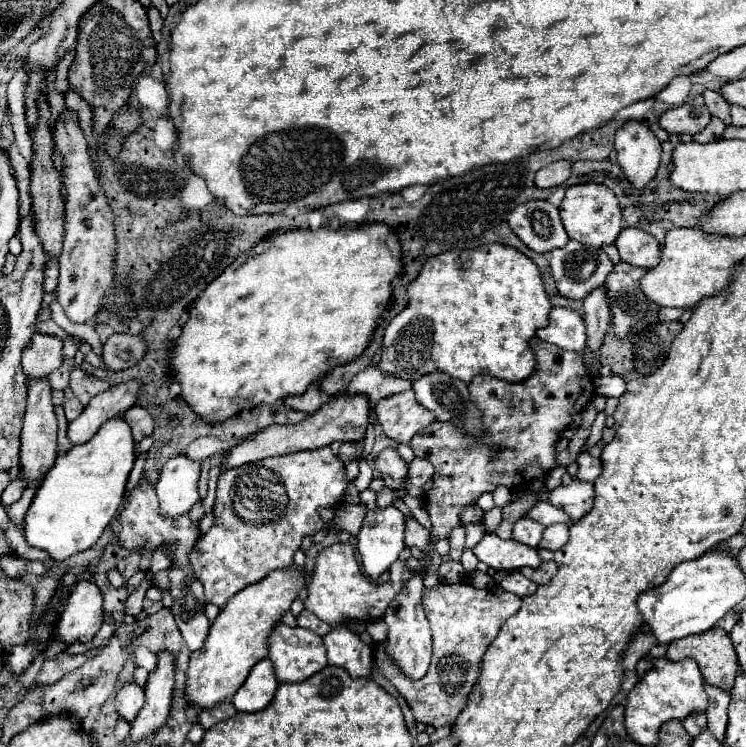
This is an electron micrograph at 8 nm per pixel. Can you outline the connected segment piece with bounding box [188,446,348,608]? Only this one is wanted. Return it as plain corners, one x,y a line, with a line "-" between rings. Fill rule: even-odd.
330,446
264,458
254,464
244,464
222,472
218,478
218,496
214,504
214,526
198,540
192,554
188,556
196,578
204,586
204,600
222,608
236,592
262,580
268,572
290,568
292,554
300,548
302,538
314,536
326,526
318,510
338,506
346,496
346,488
348,480
344,462
332,452

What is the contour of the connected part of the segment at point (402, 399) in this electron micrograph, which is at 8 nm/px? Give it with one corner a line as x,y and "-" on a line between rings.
412,390
382,398
376,404
376,418
384,434
400,444
408,444
416,432
434,422
434,414
416,402

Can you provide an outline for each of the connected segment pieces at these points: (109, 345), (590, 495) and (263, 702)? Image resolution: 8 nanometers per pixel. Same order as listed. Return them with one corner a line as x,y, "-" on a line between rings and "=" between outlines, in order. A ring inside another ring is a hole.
112,334
104,346
100,360
106,364
108,370
124,370
128,366
134,366
144,354
146,346
142,338
128,336
128,334
=
572,480
568,486
558,486
556,490
552,490
548,502
552,502
552,506
560,506
568,514
568,518
576,522
594,504
594,484
=
264,658
250,670
246,682
234,694
232,704
236,706
238,712
264,710
270,704
276,688
278,688
278,680
276,680
272,662

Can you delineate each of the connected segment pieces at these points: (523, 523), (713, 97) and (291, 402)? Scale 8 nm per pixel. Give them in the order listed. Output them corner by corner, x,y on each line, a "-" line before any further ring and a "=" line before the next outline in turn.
522,518
514,524
514,530
512,530
512,538
516,542
522,542
526,546
532,546
536,548
542,540
542,532
544,532
546,526
534,522
534,520
528,520
528,518
=
706,90
702,96
704,96
704,102
706,102
710,114
718,116
724,124
730,124
730,104
722,98
722,94
714,92
714,90
=
308,386
308,390
300,396
292,396
292,398
286,398
284,400
284,406
290,408
290,410
302,410
306,414
312,414
316,412
320,406
322,406
322,398
320,398
320,390
318,386

